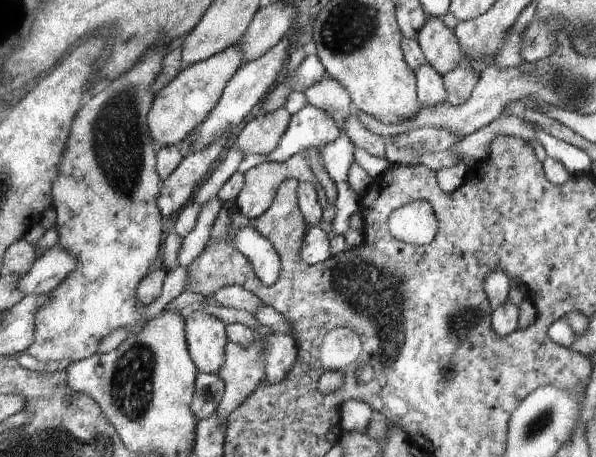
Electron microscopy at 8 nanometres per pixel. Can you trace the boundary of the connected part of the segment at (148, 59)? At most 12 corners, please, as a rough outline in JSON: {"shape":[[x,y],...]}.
{"shape":[[168,44],[74,117],[52,182],[76,258],[34,314],[36,360],[146,324],[164,226],[150,136]]}

